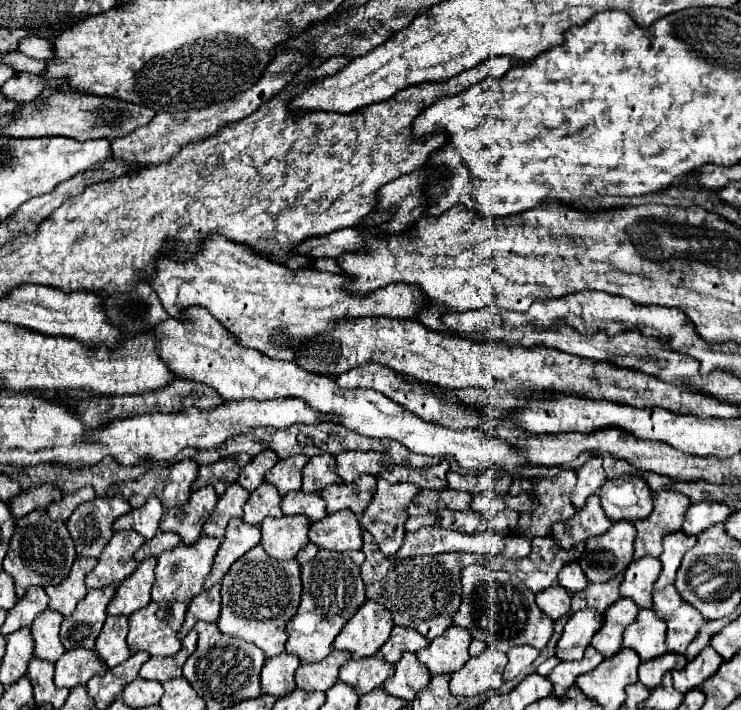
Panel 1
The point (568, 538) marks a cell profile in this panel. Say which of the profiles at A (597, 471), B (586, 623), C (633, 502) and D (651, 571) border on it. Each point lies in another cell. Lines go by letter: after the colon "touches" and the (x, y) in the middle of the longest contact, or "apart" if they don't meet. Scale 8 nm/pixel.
A: touches (586, 500)
B: apart
C: touches (603, 509)
D: apart

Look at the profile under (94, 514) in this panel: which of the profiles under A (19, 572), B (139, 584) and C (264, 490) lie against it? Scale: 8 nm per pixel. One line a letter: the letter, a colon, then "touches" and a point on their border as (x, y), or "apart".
A: touches (71, 538)
B: apart
C: apart

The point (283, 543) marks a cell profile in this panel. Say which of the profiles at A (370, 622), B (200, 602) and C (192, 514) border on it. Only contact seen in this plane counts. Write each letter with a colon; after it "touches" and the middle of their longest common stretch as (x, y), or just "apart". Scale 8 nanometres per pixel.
A: apart
B: apart
C: apart

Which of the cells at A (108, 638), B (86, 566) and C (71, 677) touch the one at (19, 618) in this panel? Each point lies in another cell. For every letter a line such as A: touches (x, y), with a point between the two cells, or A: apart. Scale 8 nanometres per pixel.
A: apart
B: touches (48, 598)
C: apart

